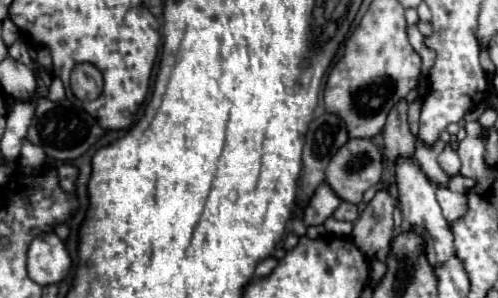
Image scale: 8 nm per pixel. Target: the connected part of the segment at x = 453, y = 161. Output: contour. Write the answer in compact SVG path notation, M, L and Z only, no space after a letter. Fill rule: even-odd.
M449 144L445 146L445 150L439 154L439 166L443 168L443 172L453 177L460 172L461 161L457 152L449 148Z

